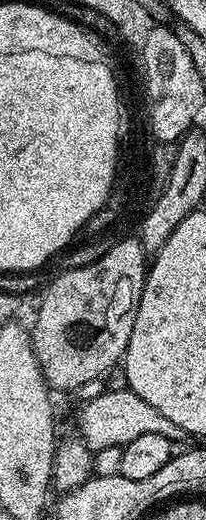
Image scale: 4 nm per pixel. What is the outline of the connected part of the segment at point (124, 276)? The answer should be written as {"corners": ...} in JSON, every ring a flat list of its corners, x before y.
{"corners":[[139,238,124,239,112,247,107,246,101,256,90,264,78,268,65,268,46,289,38,305,38,318,32,325,34,354,42,368,46,384,51,390,82,389,105,375,109,369,119,368,126,356,128,339,132,339,132,323,148,268,148,259]]}

